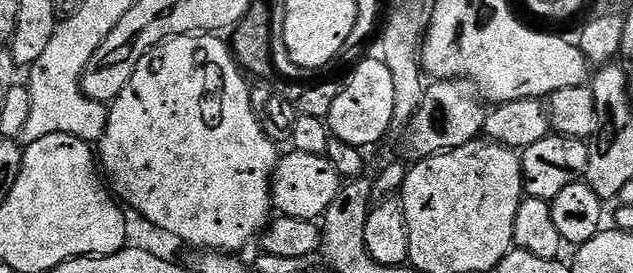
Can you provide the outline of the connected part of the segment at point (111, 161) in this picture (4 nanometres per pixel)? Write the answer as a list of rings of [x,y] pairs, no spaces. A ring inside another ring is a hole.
[[[191,34],[189,36],[171,36],[168,40],[163,40],[161,44],[156,44],[150,48],[140,58],[140,62],[136,66],[136,70],[132,70],[132,78],[128,78],[128,82],[124,86],[124,90],[120,90],[120,94],[112,103],[109,105],[106,114],[106,129],[102,135],[100,141],[100,168],[104,173],[105,179],[108,181],[109,187],[112,189],[113,195],[117,197],[119,201],[131,213],[139,212],[144,219],[150,224],[155,224],[162,232],[167,232],[170,236],[175,236],[178,240],[183,240],[186,244],[191,244],[192,247],[198,248],[194,250],[213,250],[215,252],[228,252],[231,254],[241,253],[241,248],[246,248],[250,243],[257,241],[261,237],[262,233],[265,232],[267,224],[272,219],[272,201],[270,198],[270,180],[274,177],[274,168],[277,166],[280,159],[280,151],[278,152],[279,145],[275,141],[268,138],[268,134],[264,134],[264,130],[260,130],[260,122],[256,122],[256,114],[252,114],[252,102],[250,101],[250,84],[248,83],[247,77],[244,75],[241,68],[234,61],[234,54],[230,51],[229,43],[225,39],[219,38],[214,34]]]

